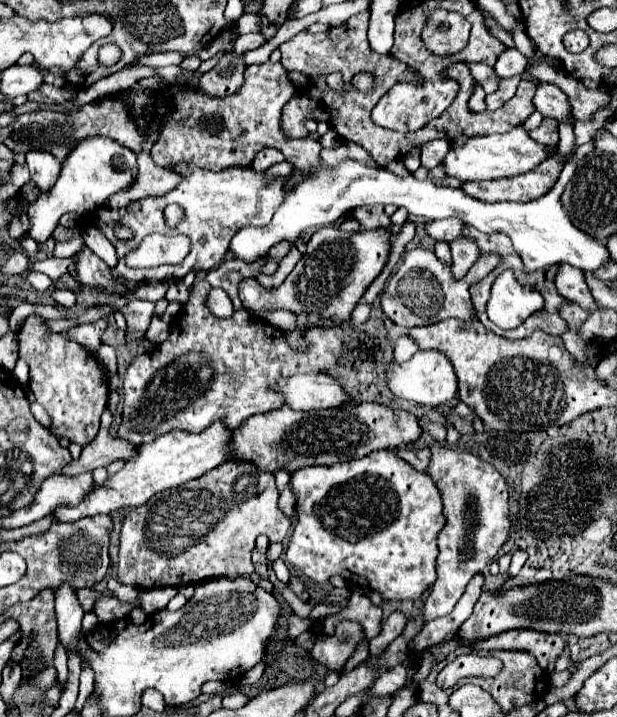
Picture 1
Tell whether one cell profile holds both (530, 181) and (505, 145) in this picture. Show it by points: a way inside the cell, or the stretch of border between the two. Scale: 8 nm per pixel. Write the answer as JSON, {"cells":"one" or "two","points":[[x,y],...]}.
{"cells":"two","points":[[465,182],[489,181],[496,180],[497,178],[518,176],[519,174],[525,174],[525,172],[534,170],[541,162],[550,158]]}

